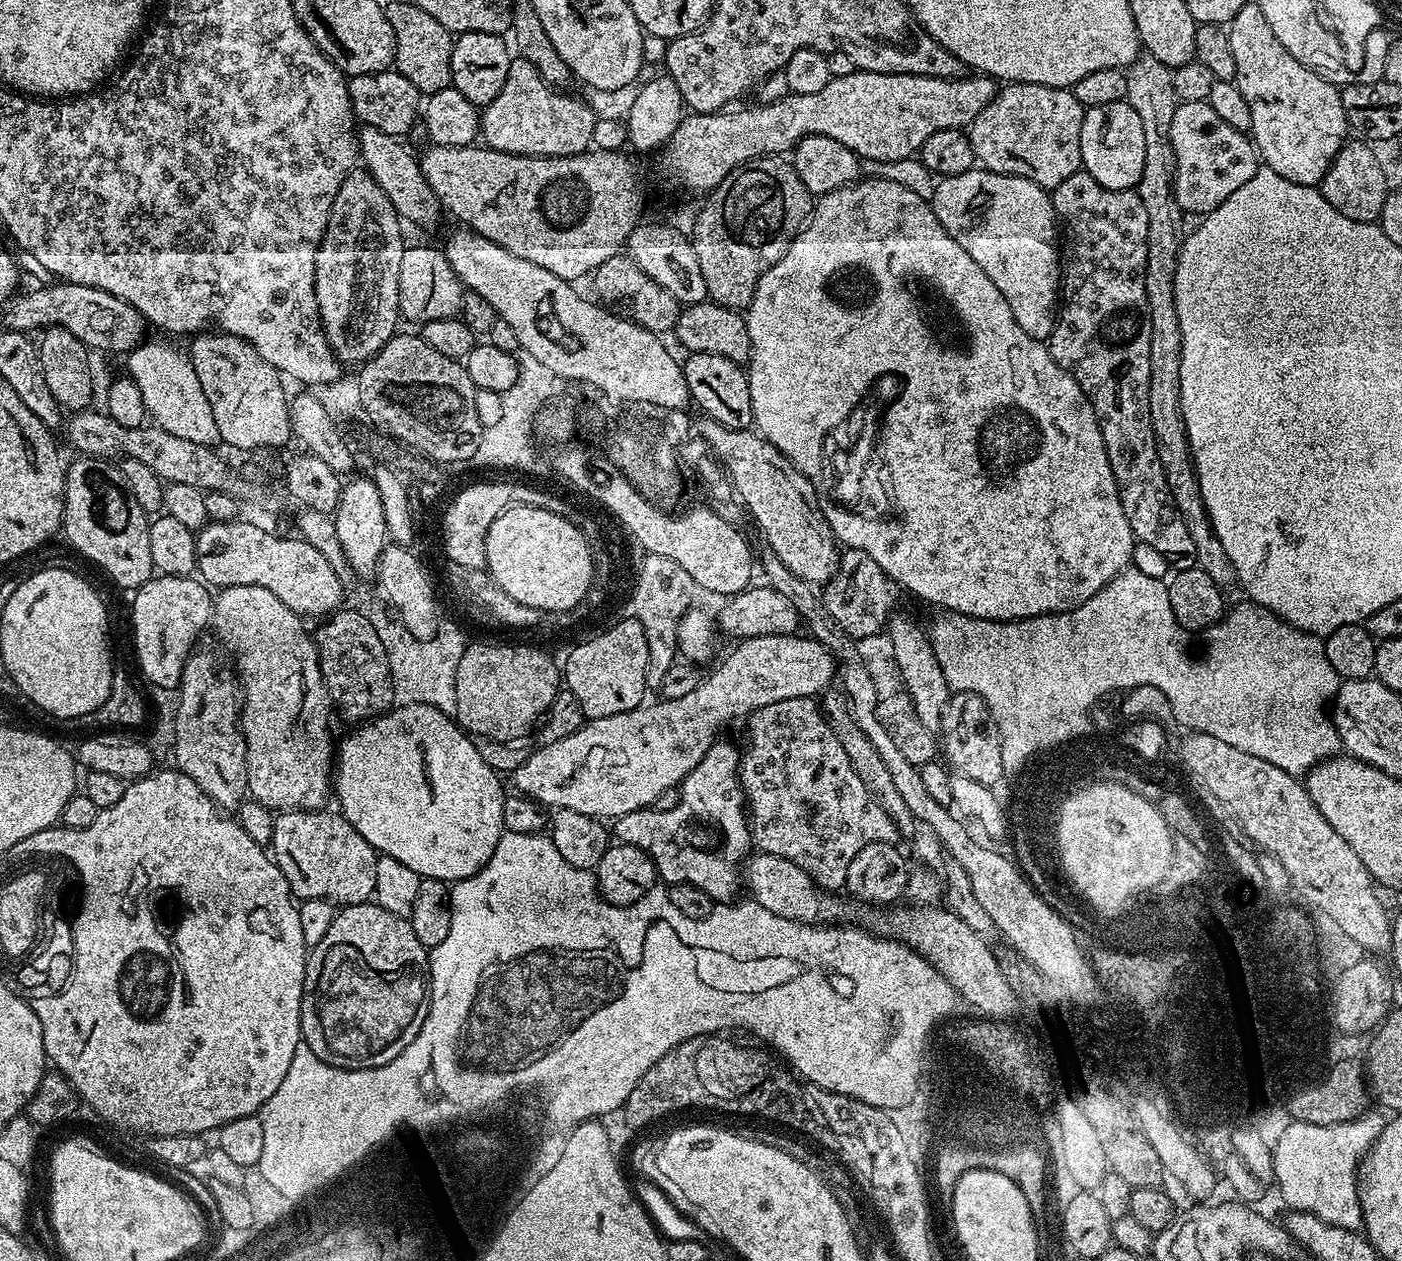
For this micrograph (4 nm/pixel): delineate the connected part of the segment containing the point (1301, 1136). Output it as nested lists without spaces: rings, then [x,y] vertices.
[[[1369,1110],[1357,1120],[1330,1126],[1293,1122],[1275,1137],[1272,1150],[1274,1184],[1280,1187],[1280,1196],[1291,1211],[1306,1212],[1323,1224],[1345,1232],[1363,1229],[1358,1165],[1368,1155],[1386,1123],[1385,1117],[1375,1116],[1374,1112]]]

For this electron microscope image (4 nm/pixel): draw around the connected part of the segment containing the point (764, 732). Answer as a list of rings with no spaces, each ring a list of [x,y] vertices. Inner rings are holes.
[[[799,696],[762,706],[747,717],[746,723],[748,745],[743,745],[740,757],[740,787],[746,797],[755,847],[761,852],[778,854],[778,858],[790,858],[794,866],[802,866],[802,870],[806,870],[819,888],[843,889],[846,870],[850,870],[850,862],[858,850],[874,842],[893,843],[898,836],[895,822],[872,799],[862,784],[862,778],[858,778],[854,766],[850,766],[850,758],[846,758],[846,750],[842,750],[842,742],[838,742],[834,730],[830,730],[815,699]]]

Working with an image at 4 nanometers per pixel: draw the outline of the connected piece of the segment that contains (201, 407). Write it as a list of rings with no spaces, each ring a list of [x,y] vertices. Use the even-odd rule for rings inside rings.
[[[145,342],[127,353],[127,375],[138,386],[149,417],[154,419],[155,427],[166,430],[170,434],[178,434],[178,438],[186,438],[190,442],[198,442],[209,446],[221,443],[218,422],[214,422],[214,410],[210,410],[210,402],[206,402],[206,394],[202,394],[202,384],[198,380],[194,366],[189,360],[189,353],[179,352],[172,344]]]

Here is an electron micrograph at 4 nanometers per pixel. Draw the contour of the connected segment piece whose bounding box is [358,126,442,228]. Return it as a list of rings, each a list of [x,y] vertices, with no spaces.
[[[364,126],[358,132],[358,156],[362,161],[363,171],[368,172],[374,182],[378,182],[378,186],[382,186],[382,194],[390,198],[390,206],[394,206],[401,221],[408,223],[409,220],[420,228],[432,228],[442,217],[442,209],[434,190],[430,190],[422,174],[417,153],[412,153],[404,143],[399,136]]]

